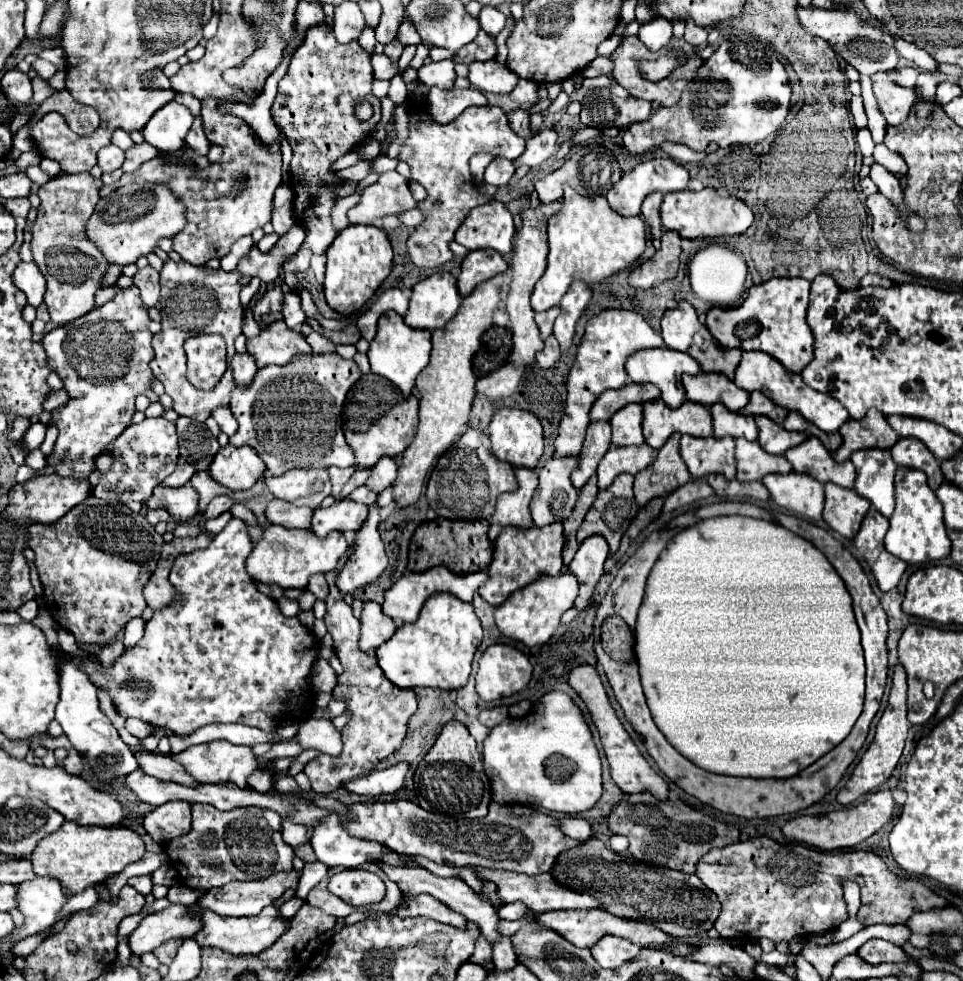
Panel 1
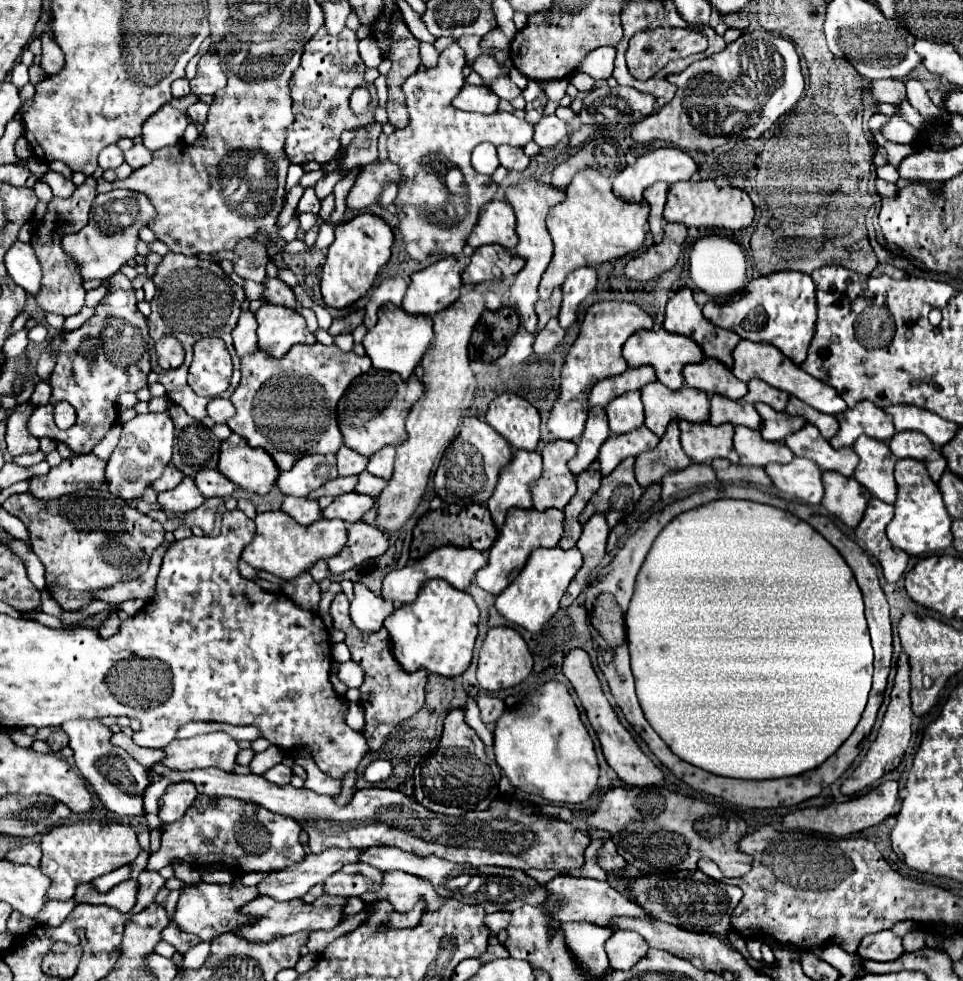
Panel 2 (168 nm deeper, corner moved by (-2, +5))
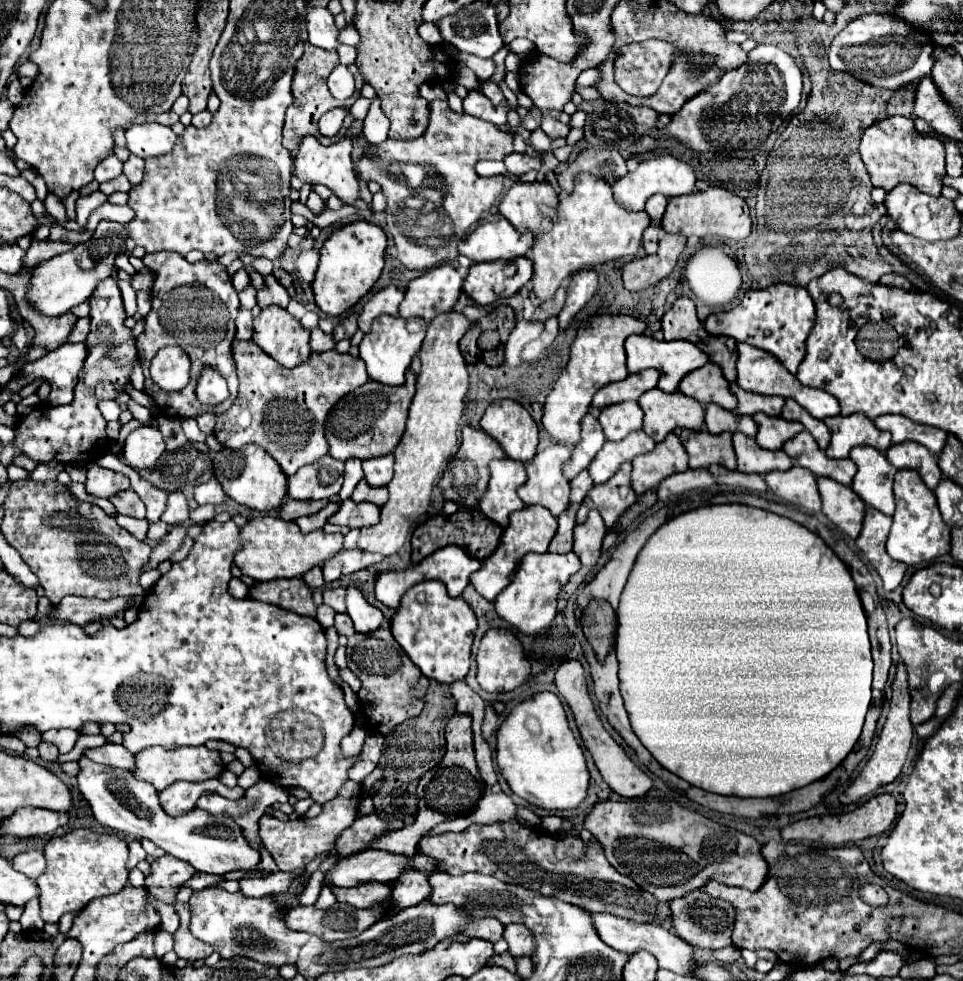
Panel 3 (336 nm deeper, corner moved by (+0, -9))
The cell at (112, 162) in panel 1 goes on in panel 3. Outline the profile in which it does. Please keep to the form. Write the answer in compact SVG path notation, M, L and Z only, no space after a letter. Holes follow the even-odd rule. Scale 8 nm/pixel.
M110 155L108 159L98 163L98 167L94 169L94 179L98 183L104 183L104 181L110 181L110 179L118 177L120 173L122 173L122 161L118 161L114 155Z

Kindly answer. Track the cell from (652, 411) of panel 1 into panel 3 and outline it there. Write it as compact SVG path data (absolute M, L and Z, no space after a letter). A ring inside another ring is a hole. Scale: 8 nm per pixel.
M658 389L646 391L638 399L644 411L644 433L660 443L676 427L702 431L704 429L704 405L696 399L688 399L680 391L666 395Z

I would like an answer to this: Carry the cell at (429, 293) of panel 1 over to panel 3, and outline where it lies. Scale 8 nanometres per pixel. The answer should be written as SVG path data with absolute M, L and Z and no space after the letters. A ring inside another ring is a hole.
M444 265L430 269L408 283L406 295L400 303L400 317L420 317L430 323L436 315L452 311L460 293L462 277L454 267Z

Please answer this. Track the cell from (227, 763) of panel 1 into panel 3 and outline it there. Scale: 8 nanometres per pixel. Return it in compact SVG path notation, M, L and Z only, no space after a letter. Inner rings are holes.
M148 747L146 751L140 751L136 755L136 769L134 775L138 779L144 779L152 783L158 791L164 791L176 781L206 781L206 779L218 779L224 771L224 763L220 759L218 751L210 751L208 747L180 747L178 751L166 751L162 747Z

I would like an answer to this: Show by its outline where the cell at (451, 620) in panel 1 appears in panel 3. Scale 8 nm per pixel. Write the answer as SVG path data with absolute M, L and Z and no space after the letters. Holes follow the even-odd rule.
M426 581L414 585L402 597L402 603L392 617L392 635L412 659L414 665L438 683L456 683L468 675L470 647L476 631L476 615L462 597L450 597L444 583Z

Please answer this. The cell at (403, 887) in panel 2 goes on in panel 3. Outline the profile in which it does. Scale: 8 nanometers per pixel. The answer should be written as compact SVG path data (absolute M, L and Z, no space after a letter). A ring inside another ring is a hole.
M362 883L350 889L334 891L336 899L342 903L350 903L358 909L372 909L376 903L382 903L390 897L392 885L390 883Z

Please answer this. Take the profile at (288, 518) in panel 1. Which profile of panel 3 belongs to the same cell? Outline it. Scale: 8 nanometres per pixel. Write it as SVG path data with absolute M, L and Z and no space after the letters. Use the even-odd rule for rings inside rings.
M328 503L320 513L296 519L296 525L300 527L302 533L310 533L310 531L316 531L316 529L322 529L322 525L326 523L326 519L330 515L334 515L334 511L338 511L338 503Z

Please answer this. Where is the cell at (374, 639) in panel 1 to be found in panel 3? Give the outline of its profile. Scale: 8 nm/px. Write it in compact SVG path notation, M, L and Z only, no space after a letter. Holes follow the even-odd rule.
M348 587L346 589L346 605L348 605L348 615L352 617L354 621L354 629L358 633L372 633L376 631L382 621L384 621L384 615L380 609L372 607L358 589L354 587Z

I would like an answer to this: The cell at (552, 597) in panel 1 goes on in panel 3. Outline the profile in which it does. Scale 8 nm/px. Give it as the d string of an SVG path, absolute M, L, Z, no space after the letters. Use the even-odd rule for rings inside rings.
M530 553L522 559L510 587L494 601L496 613L524 635L536 635L556 617L556 599L568 579L580 569L580 559L574 553Z

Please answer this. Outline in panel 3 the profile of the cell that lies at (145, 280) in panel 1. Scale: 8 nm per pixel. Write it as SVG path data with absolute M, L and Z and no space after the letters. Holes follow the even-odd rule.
M118 281L120 285L120 291L122 291L122 299L124 299L124 309L126 309L126 315L132 317L136 313L136 291L130 287L128 281Z

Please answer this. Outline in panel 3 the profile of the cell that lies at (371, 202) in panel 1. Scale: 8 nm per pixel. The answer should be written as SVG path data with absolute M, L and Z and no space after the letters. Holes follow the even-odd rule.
M306 137L300 143L298 159L294 161L292 173L298 175L304 183L322 183L322 185L330 187L336 197L340 197L346 205L352 205L354 201L360 199L360 185L356 183L356 177L354 177L354 165L352 165L350 153L352 153L350 137L344 137L330 147L320 145L314 137Z

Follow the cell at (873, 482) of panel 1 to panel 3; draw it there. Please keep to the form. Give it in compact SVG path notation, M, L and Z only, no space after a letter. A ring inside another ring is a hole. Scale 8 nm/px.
M854 447L850 459L856 463L858 471L852 479L852 489L856 495L870 507L882 511L884 515L894 515L894 467L888 463L884 453L878 453L874 447Z

